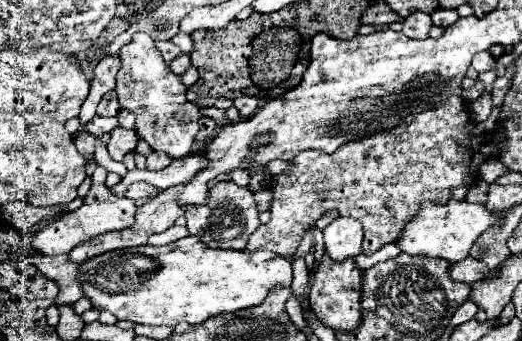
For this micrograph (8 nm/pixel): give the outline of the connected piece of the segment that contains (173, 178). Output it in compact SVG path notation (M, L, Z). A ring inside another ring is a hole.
M187 155L183 159L175 159L169 167L165 167L161 171L133 169L133 171L127 171L127 175L113 187L113 195L123 197L123 191L127 191L127 187L137 181L151 183L157 189L167 189L171 185L179 185L179 183L189 181L205 165L207 165L207 159L203 155Z

